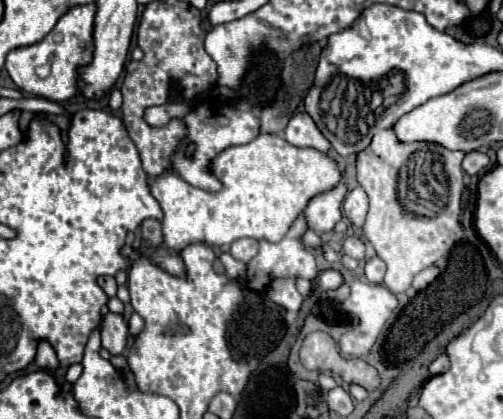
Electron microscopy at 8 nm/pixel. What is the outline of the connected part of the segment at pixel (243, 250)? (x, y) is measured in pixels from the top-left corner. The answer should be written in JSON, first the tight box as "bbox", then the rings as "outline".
{"bbox":[230,239,258,263],"outline":[[[238,239],[232,243],[230,255],[242,263],[248,263],[258,253],[258,241],[256,239]]]}

